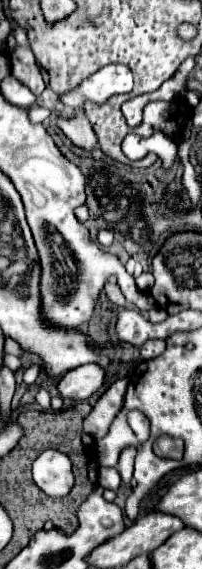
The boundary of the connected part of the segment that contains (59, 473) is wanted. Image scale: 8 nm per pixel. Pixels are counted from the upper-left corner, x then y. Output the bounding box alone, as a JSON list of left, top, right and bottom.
[32,448,75,496]

